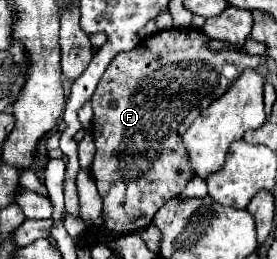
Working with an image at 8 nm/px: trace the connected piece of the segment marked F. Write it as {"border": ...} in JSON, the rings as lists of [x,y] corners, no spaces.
{"border":[[[187,27],[167,29],[163,33],[159,31],[145,39],[141,45],[137,45],[133,51],[119,53],[117,57],[113,57],[111,65],[105,69],[91,97],[91,133],[95,137],[95,159],[91,165],[91,175],[103,199],[101,231],[107,231],[105,235],[127,235],[145,229],[151,223],[155,211],[163,205],[163,201],[179,195],[185,189],[193,173],[191,163],[187,161],[187,151],[183,149],[183,133],[245,67],[257,67],[257,63],[261,63],[261,57],[257,55],[245,55],[235,51],[213,53],[205,47],[205,43],[207,37],[199,29]]]}

